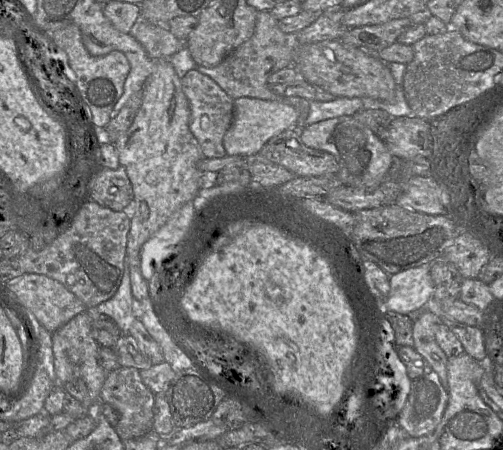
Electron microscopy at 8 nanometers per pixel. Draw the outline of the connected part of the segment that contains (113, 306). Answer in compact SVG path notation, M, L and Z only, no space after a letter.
M125 255L124 272L119 288L110 299L97 306L97 311L109 316L119 327L121 335L129 334L129 328L134 321L132 301L130 270Z

